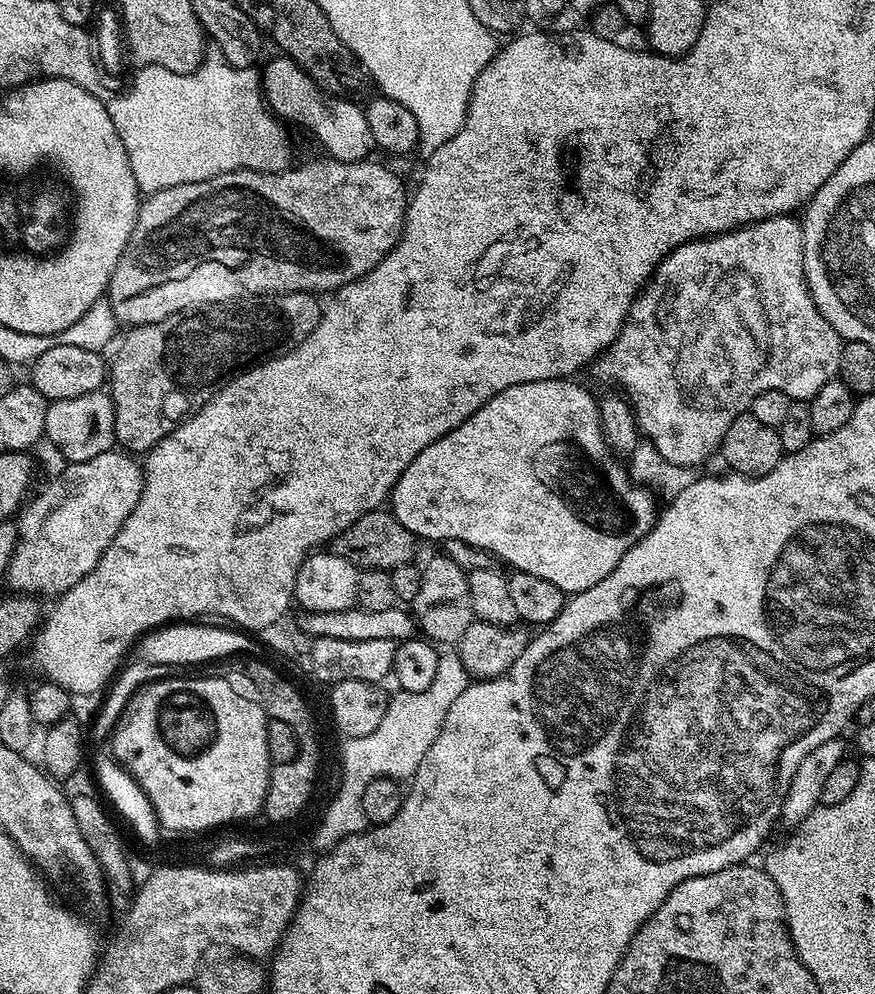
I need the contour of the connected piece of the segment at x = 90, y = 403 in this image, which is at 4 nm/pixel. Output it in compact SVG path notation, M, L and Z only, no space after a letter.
M107 391L82 394L78 398L51 401L46 410L44 434L47 443L52 443L65 457L65 461L77 464L98 454L113 451L116 444L114 434L114 401Z

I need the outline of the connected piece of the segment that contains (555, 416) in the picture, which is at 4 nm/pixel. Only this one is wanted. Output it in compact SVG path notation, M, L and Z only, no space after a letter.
M572 378L562 380L539 380L538 382L522 382L518 386L510 386L502 390L502 394L494 394L490 402L486 402L466 422L462 422L450 434L438 438L398 478L398 482L392 487L390 497L390 511L393 516L410 530L410 534L424 540L435 540L441 542L446 539L457 539L469 543L470 546L481 548L497 561L505 560L509 569L526 574L538 574L538 578L546 578L546 582L554 582L566 594L575 594L582 590L590 590L630 550L643 536L656 524L658 507L656 508L657 497L647 487L641 486L632 479L629 469L619 464L616 452L609 447L607 438L604 437L603 422L600 421L600 405L597 397L594 398L577 381Z

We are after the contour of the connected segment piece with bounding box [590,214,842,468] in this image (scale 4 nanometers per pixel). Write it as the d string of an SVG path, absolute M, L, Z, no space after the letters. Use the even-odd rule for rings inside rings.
M795 215L768 216L765 220L743 225L732 232L722 232L719 236L710 236L703 240L691 240L678 246L658 265L656 273L645 284L644 291L630 306L628 317L624 320L616 341L592 361L590 373L592 372L593 378L601 380L604 384L617 384L621 388L617 389L632 405L636 427L642 433L643 439L649 440L658 450L658 454L662 454L665 465L677 464L680 468L692 468L695 464L710 459L712 455L715 457L719 453L720 443L726 438L726 430L730 430L730 422L745 415L751 409L753 398L762 394L762 390L782 390L782 394L786 394L792 400L811 401L812 397L818 394L818 390L826 386L826 382L837 379L842 341L834 326L830 326L830 322L822 318L818 306L814 306L814 298L808 289L804 273L803 229L803 223ZM732 268L736 268L736 280L716 280L716 276L724 276L724 272L732 272ZM762 310L770 320L770 336L774 340L770 362L768 358L762 358Z

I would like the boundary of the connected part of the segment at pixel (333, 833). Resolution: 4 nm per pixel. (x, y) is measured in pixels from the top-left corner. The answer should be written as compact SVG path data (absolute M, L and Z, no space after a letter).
M441 651L438 658L438 670L434 673L434 682L421 692L397 691L388 701L386 718L378 730L366 734L366 738L347 738L344 743L344 769L340 772L340 789L336 797L323 809L322 824L314 829L314 841L320 846L342 842L344 833L360 828L364 818L362 814L362 790L374 778L389 776L391 780L407 781L418 770L426 750L434 746L434 738L444 729L446 714L454 706L458 694L466 690L470 677L466 666L462 666L459 651Z

